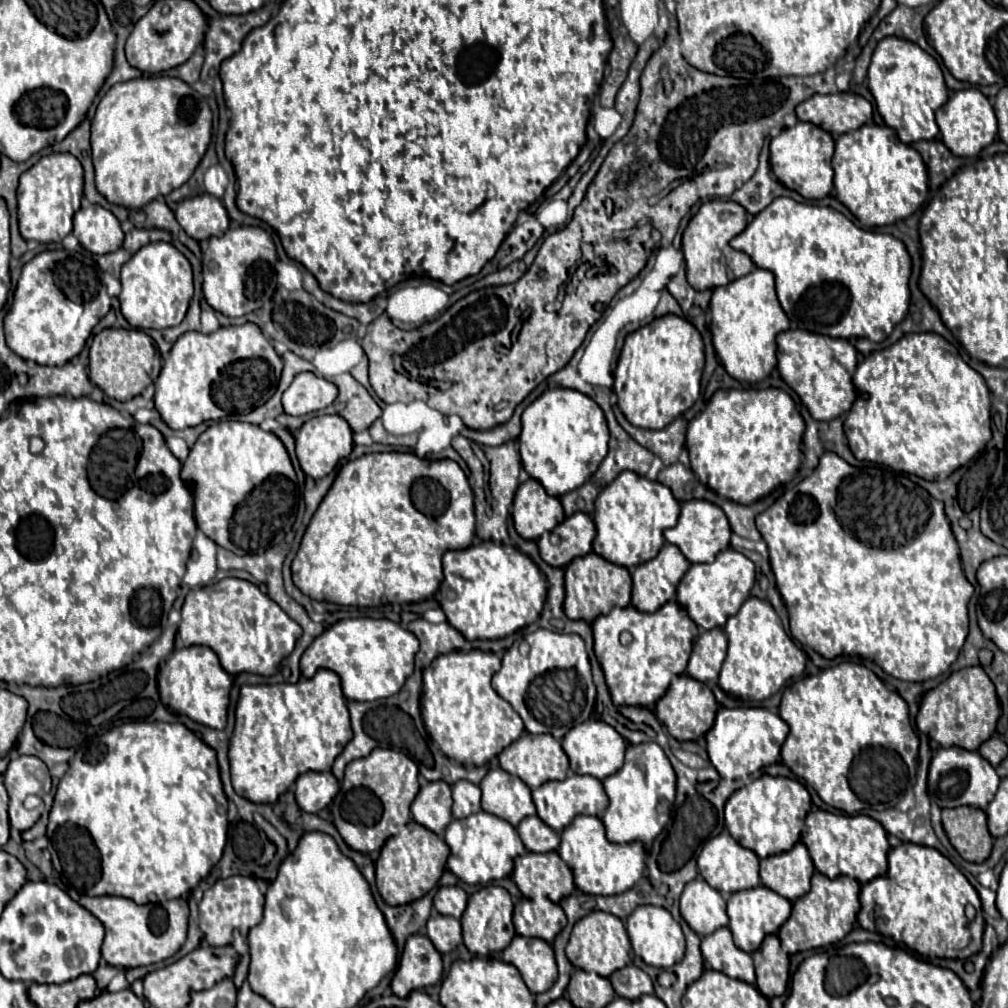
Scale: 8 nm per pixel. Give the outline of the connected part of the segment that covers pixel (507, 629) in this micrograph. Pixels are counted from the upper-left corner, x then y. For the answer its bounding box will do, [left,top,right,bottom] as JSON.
[440,542,547,640]

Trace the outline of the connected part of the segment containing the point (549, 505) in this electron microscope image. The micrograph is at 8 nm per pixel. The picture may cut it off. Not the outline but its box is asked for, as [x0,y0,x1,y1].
[511,480,565,540]

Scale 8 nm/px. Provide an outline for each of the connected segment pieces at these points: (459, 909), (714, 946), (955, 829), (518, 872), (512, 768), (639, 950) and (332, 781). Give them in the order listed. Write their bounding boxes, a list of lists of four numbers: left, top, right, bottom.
[[433,886,467,918],[701,928,755,984],[943,806,993,864],[513,852,575,904],[499,732,569,790],[625,906,685,968],[293,772,339,814]]

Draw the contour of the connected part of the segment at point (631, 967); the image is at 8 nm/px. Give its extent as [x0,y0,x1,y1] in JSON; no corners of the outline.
[609,964,653,1000]

